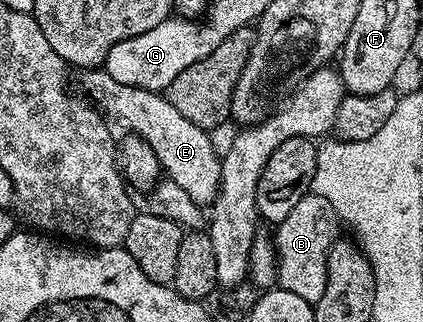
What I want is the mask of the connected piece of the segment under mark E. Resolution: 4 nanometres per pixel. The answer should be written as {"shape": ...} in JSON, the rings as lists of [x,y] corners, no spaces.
{"shape":[[[97,67],[79,74],[80,85],[85,89],[87,100],[104,115],[113,130],[121,134],[136,133],[145,141],[160,160],[160,168],[167,180],[178,183],[190,199],[204,207],[216,200],[220,191],[221,154],[216,154],[209,134],[202,127],[190,123],[174,103],[168,101],[163,92],[135,89],[126,83],[118,83],[103,68]]]}

